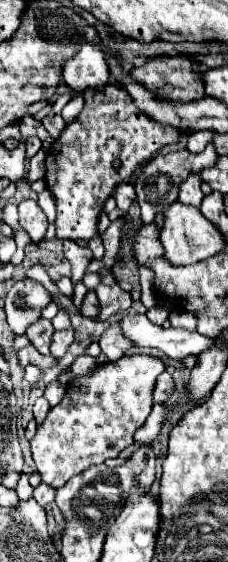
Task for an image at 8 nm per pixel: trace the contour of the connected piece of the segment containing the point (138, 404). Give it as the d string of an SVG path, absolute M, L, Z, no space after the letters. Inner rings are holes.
M124 355L116 363L98 365L86 377L74 379L62 401L48 411L48 417L38 425L38 433L30 441L34 465L42 481L58 489L70 477L118 457L122 449L132 445L132 435L152 411L152 391L162 371L164 363L156 357Z

